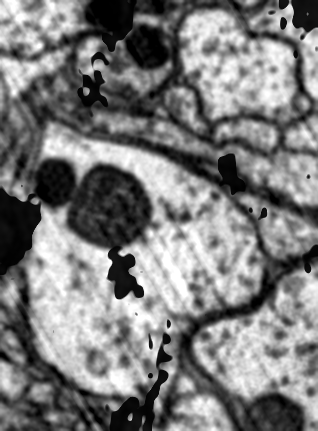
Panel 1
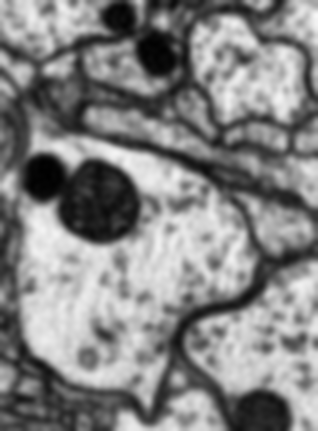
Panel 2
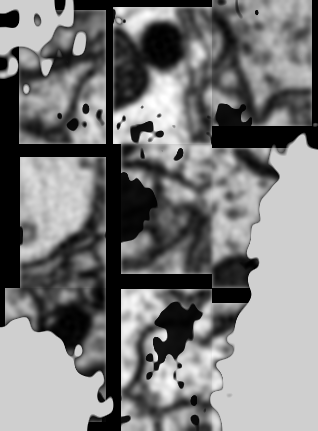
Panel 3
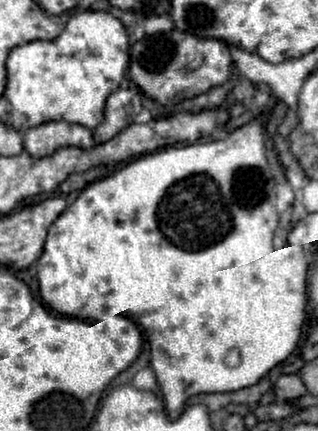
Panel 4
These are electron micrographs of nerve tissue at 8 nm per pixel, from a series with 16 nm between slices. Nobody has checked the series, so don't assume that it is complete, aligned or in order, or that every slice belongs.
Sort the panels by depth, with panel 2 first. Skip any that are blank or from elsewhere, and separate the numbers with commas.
2, 3, 4, 1

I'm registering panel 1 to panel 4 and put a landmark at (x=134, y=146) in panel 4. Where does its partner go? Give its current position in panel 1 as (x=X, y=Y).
(x=170, y=141)

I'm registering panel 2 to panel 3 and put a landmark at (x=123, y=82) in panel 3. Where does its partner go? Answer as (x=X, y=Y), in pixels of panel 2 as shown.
(x=83, y=214)

